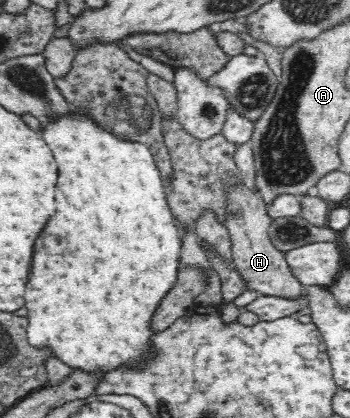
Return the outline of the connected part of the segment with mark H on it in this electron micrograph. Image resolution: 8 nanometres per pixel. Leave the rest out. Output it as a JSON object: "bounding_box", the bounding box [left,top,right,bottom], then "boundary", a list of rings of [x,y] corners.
{"bounding_box":[225,183,303,299],"boundary":[[[238,183],[228,189],[228,219],[225,228],[231,239],[231,252],[234,268],[248,290],[256,291],[260,296],[298,299],[302,295],[303,284],[292,273],[283,252],[271,242],[269,225],[273,220],[267,214],[267,204],[256,192]]]}

